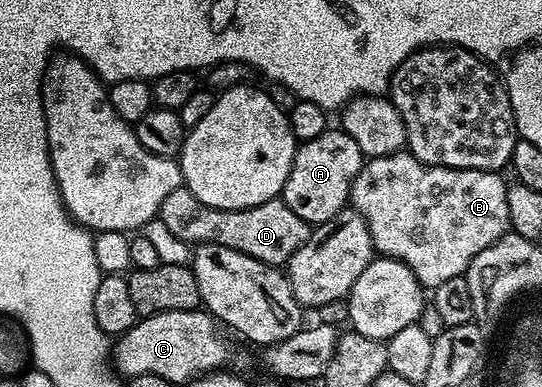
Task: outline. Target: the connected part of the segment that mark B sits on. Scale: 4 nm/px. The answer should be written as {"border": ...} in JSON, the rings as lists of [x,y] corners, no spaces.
{"border":[[[407,151],[392,153],[389,157],[369,157],[365,160],[362,171],[352,184],[350,205],[355,212],[362,215],[362,219],[370,231],[373,250],[379,256],[390,257],[395,261],[406,263],[414,271],[414,275],[420,280],[421,285],[435,287],[446,283],[446,279],[464,276],[464,272],[470,267],[474,255],[478,255],[478,251],[486,251],[486,247],[490,247],[499,237],[503,237],[505,233],[509,232],[512,223],[510,219],[510,203],[508,202],[510,185],[509,182],[504,182],[500,176],[499,172],[491,173],[490,171],[474,171],[473,169],[447,169],[441,165],[424,165]]]}

